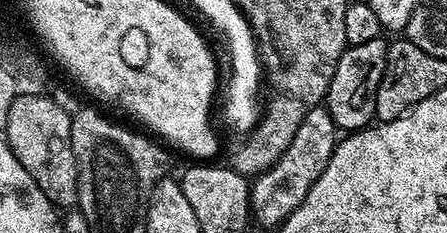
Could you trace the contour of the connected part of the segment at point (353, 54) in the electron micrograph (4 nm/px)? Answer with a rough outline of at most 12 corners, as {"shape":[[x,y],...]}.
{"shape":[[384,37],[348,45],[329,75],[338,131],[364,130],[387,64]]}

